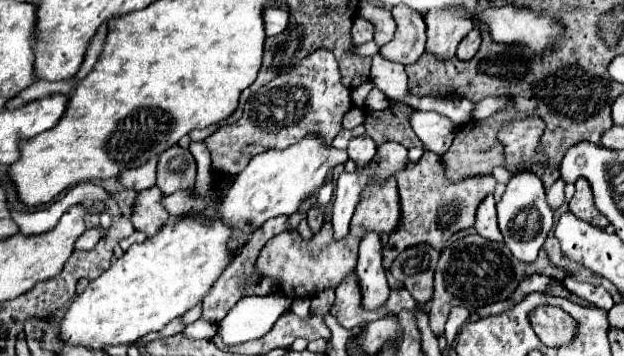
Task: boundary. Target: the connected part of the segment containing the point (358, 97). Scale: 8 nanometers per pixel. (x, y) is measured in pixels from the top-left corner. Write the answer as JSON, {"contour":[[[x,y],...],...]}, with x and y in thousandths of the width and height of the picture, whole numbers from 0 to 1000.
{"contour":[[[587,228],[587,233],[580,233],[577,244],[564,250],[564,284],[567,284],[567,295],[571,295],[571,301],[580,301],[583,278],[590,272],[590,261],[593,261],[599,244],[603,244],[603,239],[599,239],[596,228]]]}

